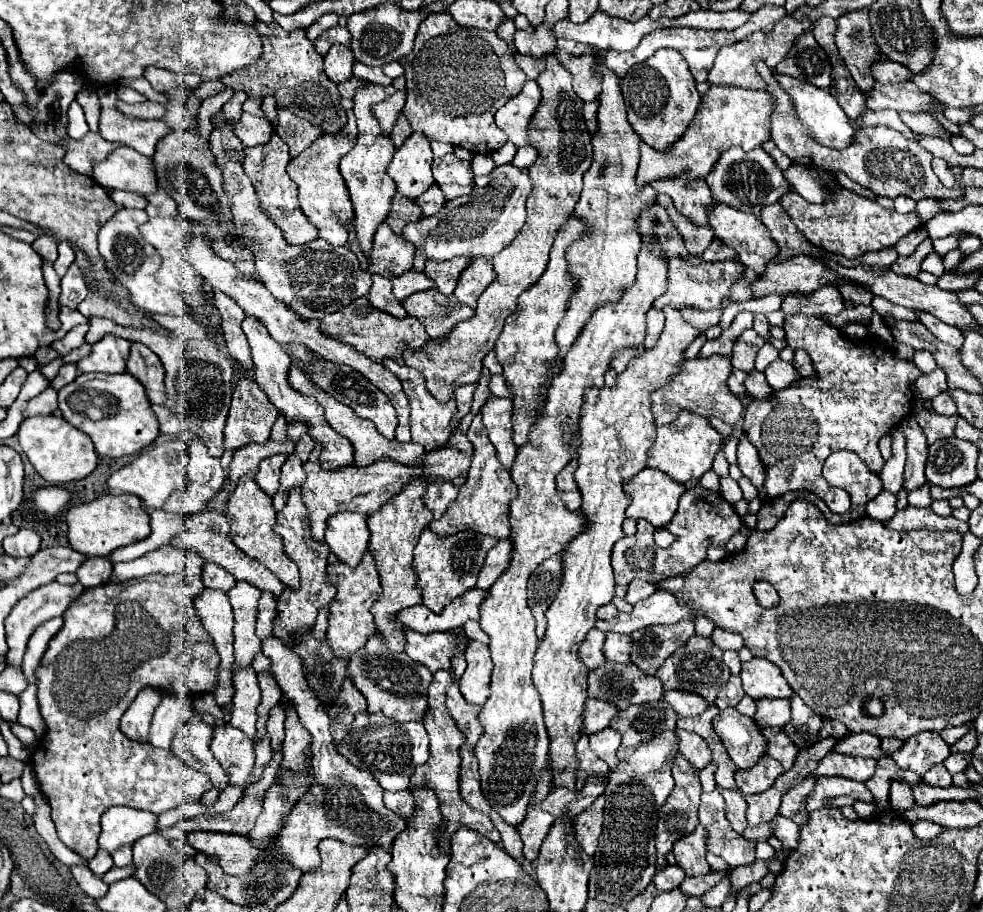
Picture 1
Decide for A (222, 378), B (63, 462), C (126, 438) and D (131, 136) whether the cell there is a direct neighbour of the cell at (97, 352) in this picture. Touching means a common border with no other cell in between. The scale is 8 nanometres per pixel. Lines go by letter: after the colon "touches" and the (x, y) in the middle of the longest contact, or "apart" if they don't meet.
A: touches (113, 335)
B: apart
C: touches (102, 372)
D: apart

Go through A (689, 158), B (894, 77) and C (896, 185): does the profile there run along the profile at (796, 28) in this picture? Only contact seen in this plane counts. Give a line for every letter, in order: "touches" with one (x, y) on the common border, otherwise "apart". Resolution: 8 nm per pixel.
A: touches (739, 87)
B: apart
C: touches (759, 72)

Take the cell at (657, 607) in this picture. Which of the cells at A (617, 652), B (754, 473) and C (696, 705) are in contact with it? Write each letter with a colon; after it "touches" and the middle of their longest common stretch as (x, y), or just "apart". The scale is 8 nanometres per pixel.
A: touches (618, 632)
B: apart
C: apart

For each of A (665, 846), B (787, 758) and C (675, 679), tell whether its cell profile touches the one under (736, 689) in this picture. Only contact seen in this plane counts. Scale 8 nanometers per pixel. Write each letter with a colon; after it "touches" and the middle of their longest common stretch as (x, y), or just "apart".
A: apart
B: apart
C: touches (719, 689)

